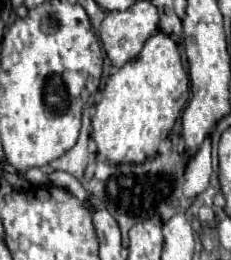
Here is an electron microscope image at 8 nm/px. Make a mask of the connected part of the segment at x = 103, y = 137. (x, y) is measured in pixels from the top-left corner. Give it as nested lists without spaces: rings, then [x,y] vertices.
[[[162,31],[148,37],[144,49],[138,57],[130,59],[124,67],[120,67],[102,89],[102,101],[96,105],[96,113],[92,117],[92,139],[96,141],[98,153],[104,155],[112,163],[140,163],[146,157],[158,151],[160,141],[174,127],[180,111],[184,109],[190,97],[190,79],[182,65],[182,57],[178,53],[178,45]]]

